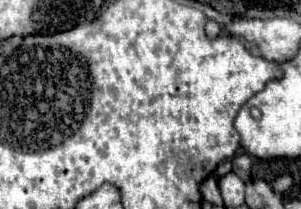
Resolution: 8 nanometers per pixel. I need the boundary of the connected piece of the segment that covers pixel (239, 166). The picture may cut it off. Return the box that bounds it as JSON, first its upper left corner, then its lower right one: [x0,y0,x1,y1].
[231,153,251,181]

